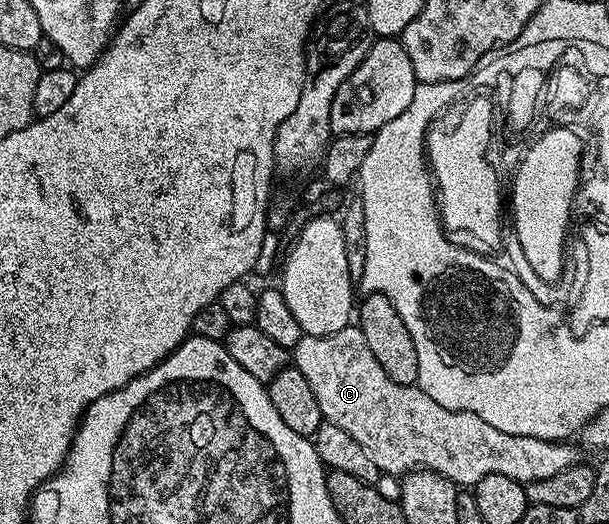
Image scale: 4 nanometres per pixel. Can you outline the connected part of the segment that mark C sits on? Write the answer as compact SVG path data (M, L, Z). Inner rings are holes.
M348 326L327 336L303 335L302 341L292 349L292 364L300 370L300 374L304 374L304 378L308 378L308 386L312 386L316 402L320 402L323 417L329 423L340 426L340 430L352 434L352 438L364 446L364 454L376 462L379 473L401 478L416 468L427 468L459 486L472 486L480 482L480 478L488 478L488 474L504 474L528 485L540 482L540 478L552 478L560 474L560 470L568 470L568 466L580 463L573 443L504 434L504 430L488 426L488 422L476 414L457 412L440 406L440 402L432 402L432 398L428 398L428 394L415 385L392 382L392 378L384 374L380 362L376 362L372 350L368 350L368 342L357 326Z

